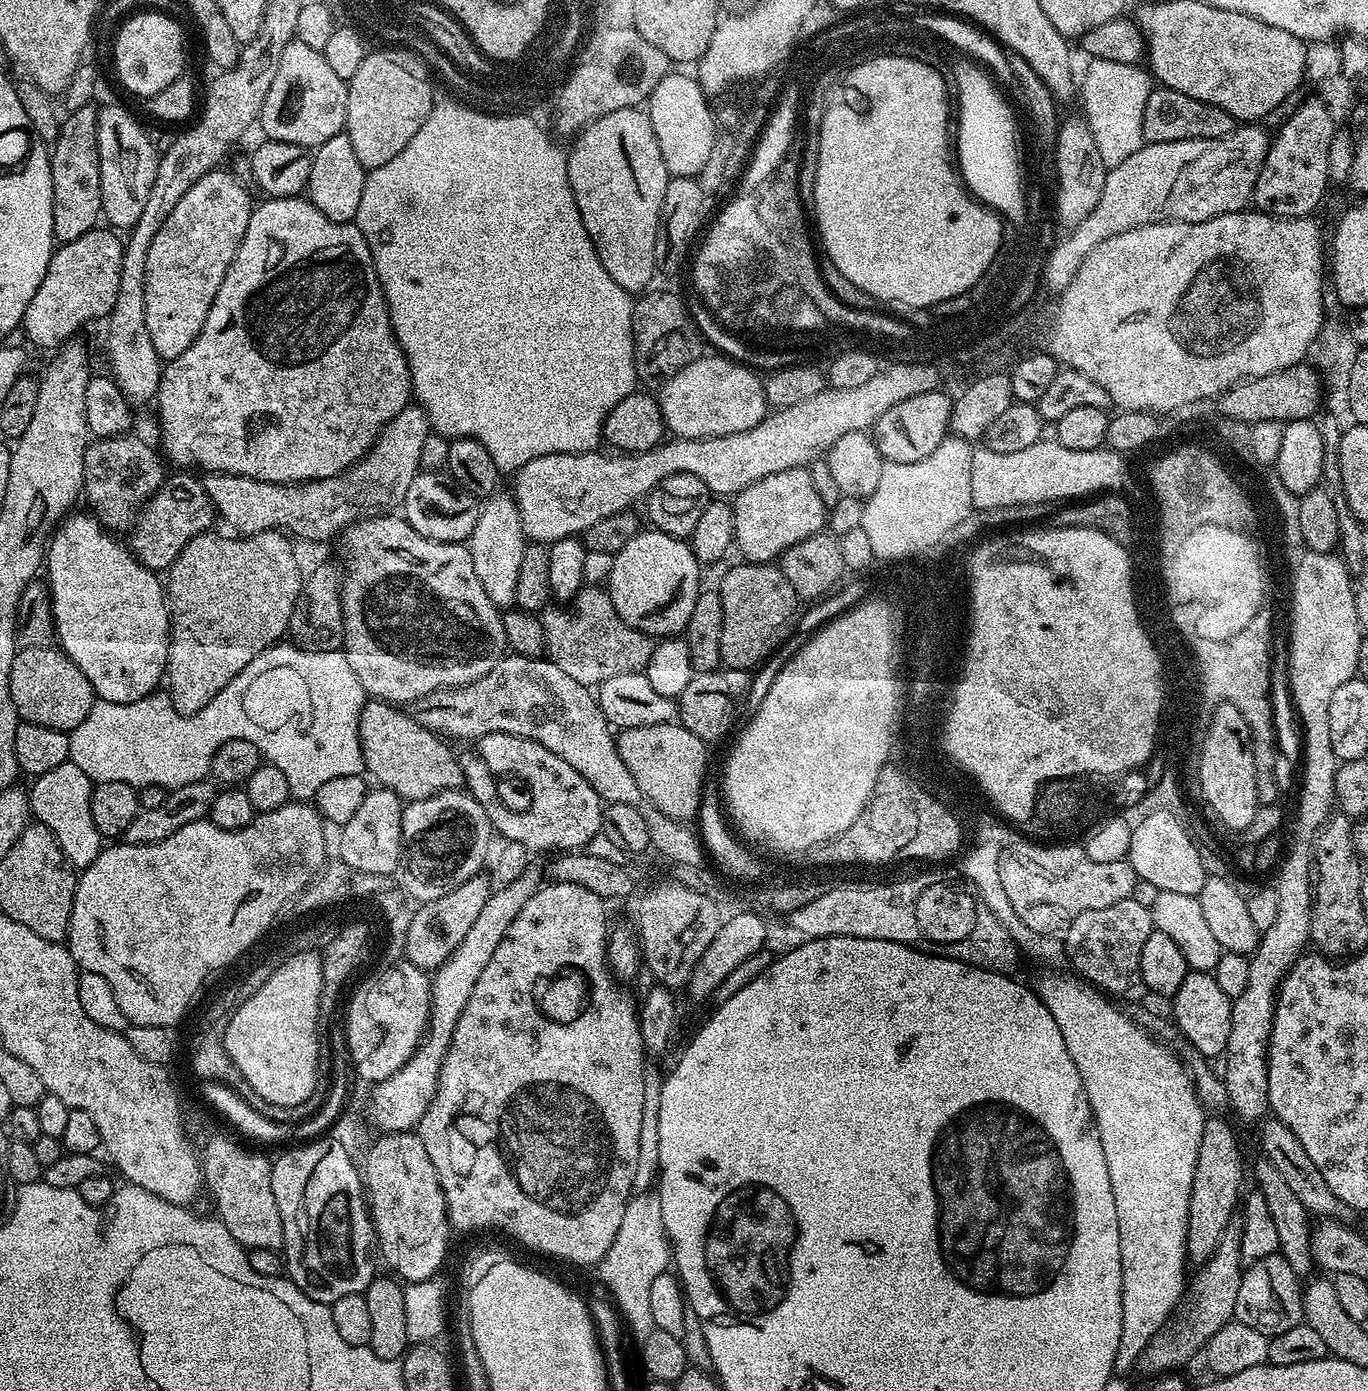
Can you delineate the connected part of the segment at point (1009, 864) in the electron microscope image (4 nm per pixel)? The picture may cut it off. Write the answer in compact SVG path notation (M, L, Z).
M1079 843L1052 844L1049 848L1044 844L1008 844L999 849L996 869L998 878L1002 878L1002 890L1006 890L1006 898L1010 898L1017 918L1030 930L1045 934L1055 933L1055 928L1063 929L1078 914L1086 914L1086 910L1103 910L1105 906L1114 906L1114 902L1131 900L1137 882L1134 866L1130 866L1127 859L1094 862L1086 858Z

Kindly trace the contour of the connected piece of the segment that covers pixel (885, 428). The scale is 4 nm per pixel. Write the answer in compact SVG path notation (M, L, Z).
M937 390L914 394L914 398L906 398L890 406L890 410L886 410L886 414L882 414L882 418L878 418L878 422L874 425L874 439L885 461L918 462L919 459L934 453L949 435L952 423L952 401L951 395L947 396L943 390Z

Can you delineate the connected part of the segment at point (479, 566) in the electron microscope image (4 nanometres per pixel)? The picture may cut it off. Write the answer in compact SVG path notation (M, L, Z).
M497 490L483 501L482 511L466 546L470 550L470 558L474 558L474 574L478 574L482 590L486 590L486 598L490 598L490 602L501 610L511 609L516 603L518 569L522 566L522 554L526 547L516 498L511 491Z

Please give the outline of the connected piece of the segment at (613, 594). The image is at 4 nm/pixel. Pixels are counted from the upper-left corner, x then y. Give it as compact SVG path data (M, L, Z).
M641 530L613 558L613 569L606 581L614 610L634 630L653 638L672 638L683 633L690 622L694 602L702 591L702 566L687 539L655 530Z

